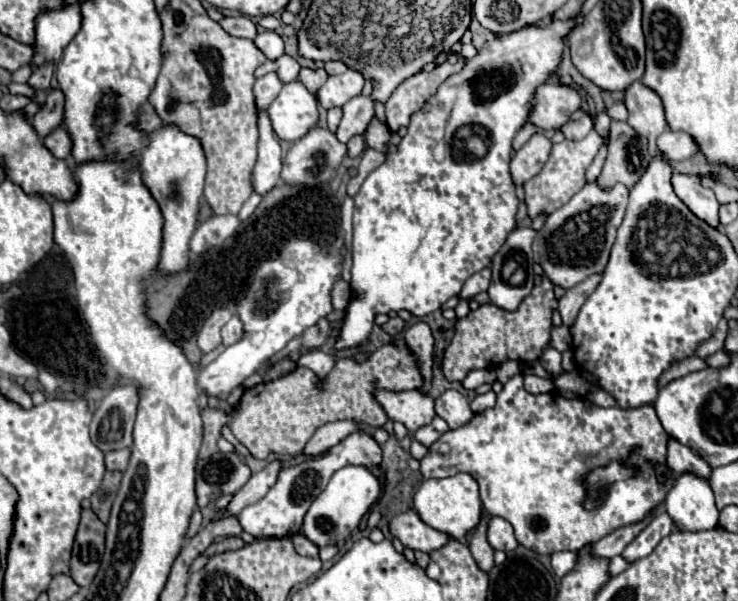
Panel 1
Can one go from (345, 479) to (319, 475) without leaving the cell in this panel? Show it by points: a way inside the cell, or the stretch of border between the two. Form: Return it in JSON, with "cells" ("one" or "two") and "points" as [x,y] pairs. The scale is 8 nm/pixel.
{"cells":"two","points":[[300,532],[303,517],[310,504],[325,490],[331,477],[337,471],[340,471],[343,467],[357,466],[364,467],[367,471],[371,472]]}

